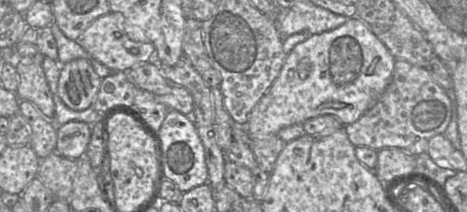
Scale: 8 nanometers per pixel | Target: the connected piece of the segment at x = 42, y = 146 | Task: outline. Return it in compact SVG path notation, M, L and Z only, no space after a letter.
M20 101L18 112L26 117L31 126L29 145L39 158L55 152L57 143L57 127L50 119L44 117L39 109L28 101Z

